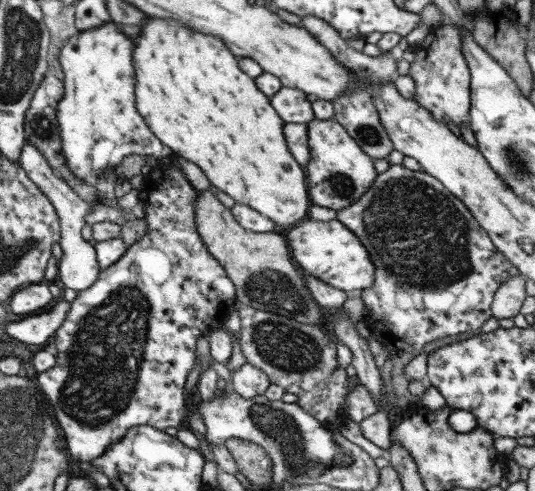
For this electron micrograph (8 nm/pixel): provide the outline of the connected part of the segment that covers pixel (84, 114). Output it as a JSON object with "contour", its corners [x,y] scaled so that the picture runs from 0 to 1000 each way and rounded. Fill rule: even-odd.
{"contour":[[[213,45],[146,63],[123,84],[112,102],[110,130],[118,155],[116,202],[105,212],[105,257],[110,261],[110,289],[123,346],[135,363],[153,375],[176,377],[198,342],[213,348],[232,318],[280,316],[297,326],[321,316],[318,301],[303,293],[273,259],[250,216],[250,138],[247,138],[247,81],[228,67]]]}

